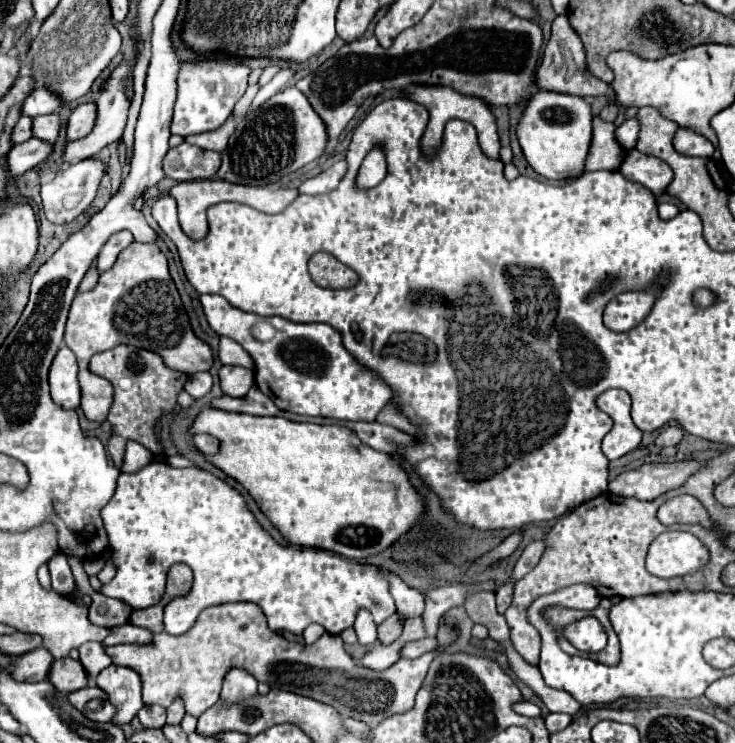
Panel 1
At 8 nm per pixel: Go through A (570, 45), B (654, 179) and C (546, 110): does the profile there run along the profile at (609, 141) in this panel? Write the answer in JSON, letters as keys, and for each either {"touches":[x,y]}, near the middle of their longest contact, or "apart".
{"A":{"touches":[605,120]},"B":{"touches":[623,160]},"C":{"touches":[590,143]}}

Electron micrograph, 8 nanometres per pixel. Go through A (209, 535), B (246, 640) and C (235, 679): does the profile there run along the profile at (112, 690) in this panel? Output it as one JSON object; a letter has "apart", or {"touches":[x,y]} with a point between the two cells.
{"A":"apart","B":{"touches":[137,675]},"C":"apart"}

